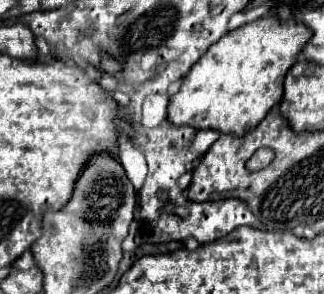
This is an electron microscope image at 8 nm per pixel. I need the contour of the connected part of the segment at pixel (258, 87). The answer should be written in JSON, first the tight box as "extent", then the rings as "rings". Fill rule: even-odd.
{"extent":[168,16,308,136],"rings":[[[272,16],[258,18],[246,26],[228,32],[220,42],[208,48],[208,52],[184,76],[180,90],[170,96],[168,122],[176,126],[184,124],[194,130],[218,130],[222,134],[244,136],[248,130],[260,124],[270,108],[280,102],[284,74],[294,64],[304,42],[308,42],[308,30],[304,30],[304,26],[296,26],[296,22],[276,22]]]}

